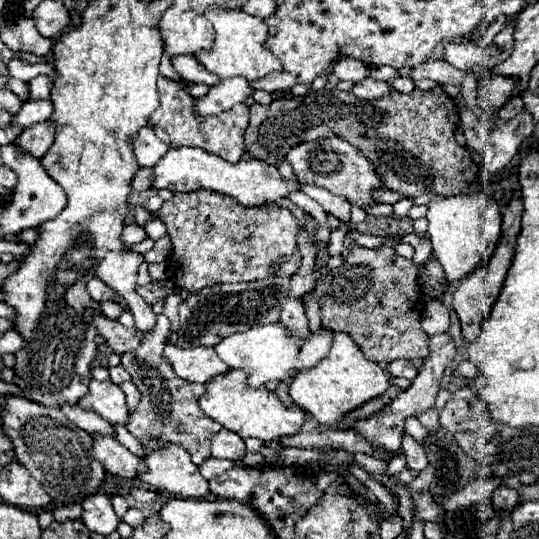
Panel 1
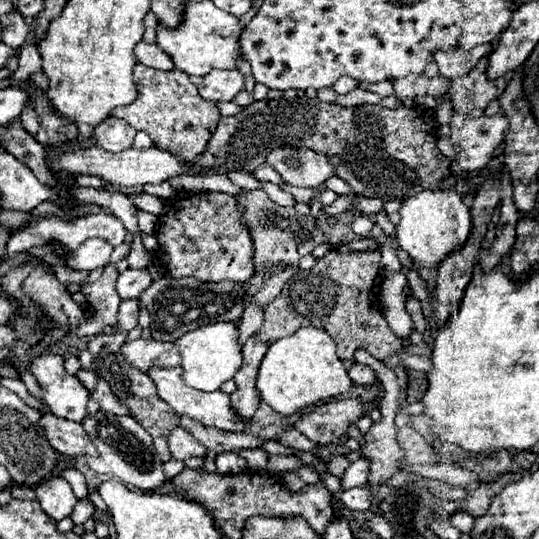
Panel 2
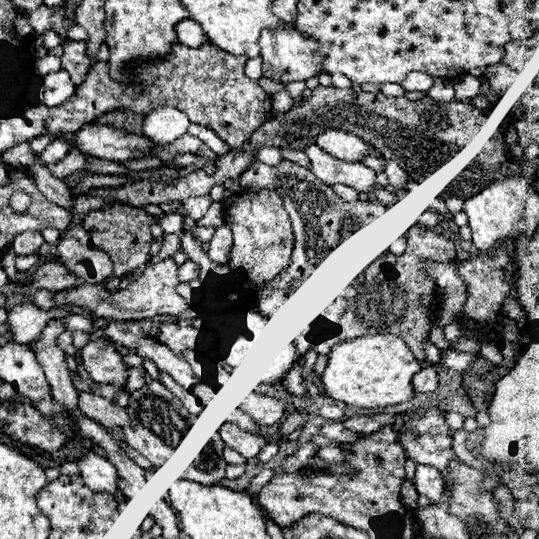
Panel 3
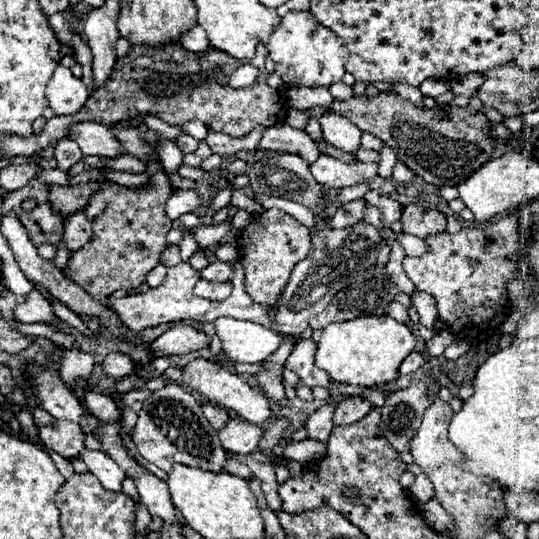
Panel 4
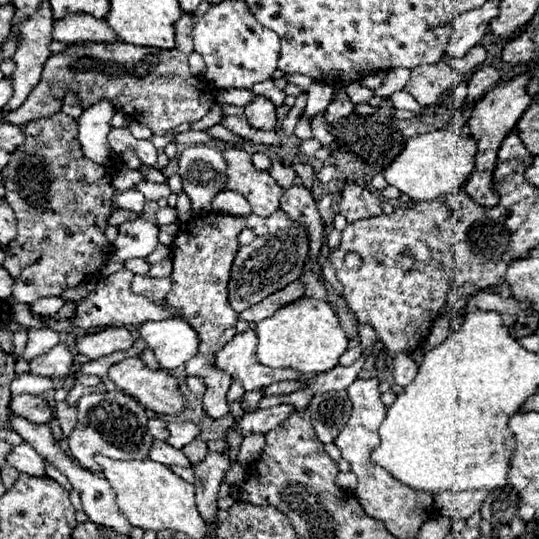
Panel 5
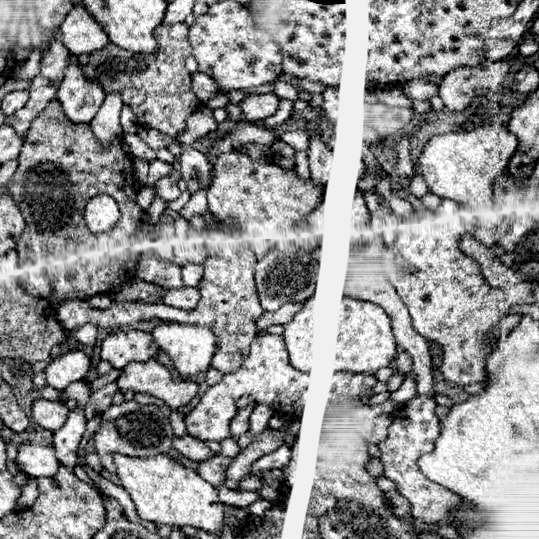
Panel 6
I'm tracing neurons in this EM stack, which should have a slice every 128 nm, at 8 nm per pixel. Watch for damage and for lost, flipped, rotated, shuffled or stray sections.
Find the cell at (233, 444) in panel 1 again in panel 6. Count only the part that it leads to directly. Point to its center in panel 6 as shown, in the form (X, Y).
(267, 375)

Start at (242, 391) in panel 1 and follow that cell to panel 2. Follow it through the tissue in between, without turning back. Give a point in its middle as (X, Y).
(212, 409)

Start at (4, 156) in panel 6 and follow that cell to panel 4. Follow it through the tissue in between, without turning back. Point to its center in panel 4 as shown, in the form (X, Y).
(94, 139)

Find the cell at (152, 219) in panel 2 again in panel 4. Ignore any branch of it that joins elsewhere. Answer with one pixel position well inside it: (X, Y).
(223, 200)

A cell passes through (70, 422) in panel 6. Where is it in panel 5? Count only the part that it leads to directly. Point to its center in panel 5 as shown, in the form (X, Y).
(53, 473)

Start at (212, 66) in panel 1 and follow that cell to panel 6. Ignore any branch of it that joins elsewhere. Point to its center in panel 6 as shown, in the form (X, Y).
(129, 8)

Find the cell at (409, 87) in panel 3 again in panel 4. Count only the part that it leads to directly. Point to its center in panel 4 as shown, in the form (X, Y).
(434, 87)

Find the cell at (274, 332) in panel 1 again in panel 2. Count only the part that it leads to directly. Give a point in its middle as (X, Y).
(209, 356)

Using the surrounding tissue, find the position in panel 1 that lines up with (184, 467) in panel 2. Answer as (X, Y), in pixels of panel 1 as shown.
(221, 470)

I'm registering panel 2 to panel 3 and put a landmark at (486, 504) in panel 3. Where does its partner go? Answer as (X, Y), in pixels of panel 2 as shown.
(413, 497)

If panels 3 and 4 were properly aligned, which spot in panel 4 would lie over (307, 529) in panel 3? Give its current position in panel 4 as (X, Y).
(312, 523)

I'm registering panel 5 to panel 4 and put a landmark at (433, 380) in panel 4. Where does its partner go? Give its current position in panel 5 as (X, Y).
(369, 375)

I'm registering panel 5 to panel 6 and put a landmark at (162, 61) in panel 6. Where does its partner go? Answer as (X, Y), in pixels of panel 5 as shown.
(164, 53)

